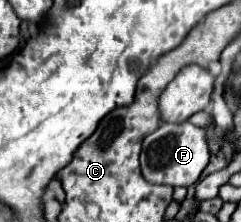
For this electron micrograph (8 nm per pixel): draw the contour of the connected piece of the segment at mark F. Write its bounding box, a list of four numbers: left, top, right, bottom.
[140,121,210,187]

